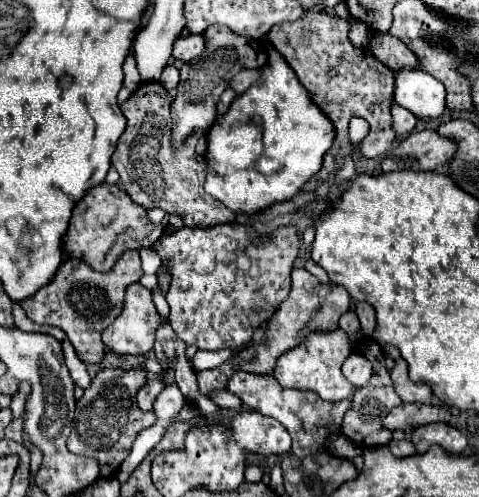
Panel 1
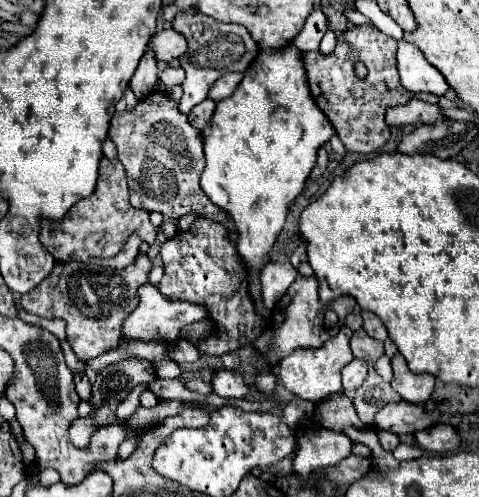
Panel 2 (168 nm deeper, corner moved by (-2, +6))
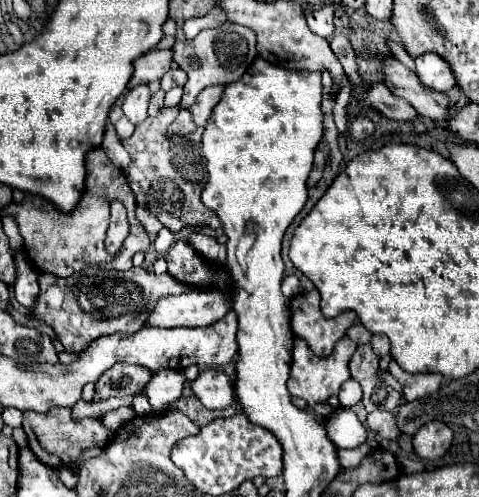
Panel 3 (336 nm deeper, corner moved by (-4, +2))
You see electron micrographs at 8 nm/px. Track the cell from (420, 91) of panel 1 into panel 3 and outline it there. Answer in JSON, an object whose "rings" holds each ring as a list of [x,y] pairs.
{"rings":[[[434,52],[416,58],[416,76],[422,86],[434,92],[450,92],[452,86],[456,84],[450,66]]]}

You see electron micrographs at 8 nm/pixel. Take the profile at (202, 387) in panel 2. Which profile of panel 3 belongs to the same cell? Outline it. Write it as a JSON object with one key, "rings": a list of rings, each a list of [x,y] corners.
{"rings":[[[162,370],[152,376],[150,384],[144,388],[144,394],[152,404],[154,412],[158,412],[164,410],[166,404],[178,400],[182,396],[182,388],[184,388],[182,370]]]}

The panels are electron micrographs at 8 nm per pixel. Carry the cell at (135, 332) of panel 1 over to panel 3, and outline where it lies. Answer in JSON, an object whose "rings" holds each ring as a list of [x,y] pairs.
{"rings":[[[190,290],[178,296],[162,296],[150,312],[146,324],[158,328],[210,326],[220,320],[232,304],[226,304],[218,292]]]}

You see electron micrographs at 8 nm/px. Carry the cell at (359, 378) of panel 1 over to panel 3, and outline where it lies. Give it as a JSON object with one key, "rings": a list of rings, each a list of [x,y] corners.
{"rings":[[[348,378],[348,380],[342,384],[342,390],[340,390],[338,398],[340,398],[340,404],[346,406],[346,408],[358,404],[358,402],[362,400],[362,388],[360,388],[360,384],[358,384],[354,378]]]}

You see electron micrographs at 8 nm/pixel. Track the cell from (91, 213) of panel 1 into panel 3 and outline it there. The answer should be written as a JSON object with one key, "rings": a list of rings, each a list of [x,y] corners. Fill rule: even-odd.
{"rings":[[[94,148],[90,150],[90,154],[86,154],[86,168],[88,168],[86,190],[78,206],[70,214],[58,212],[42,196],[32,196],[32,194],[26,194],[26,198],[20,204],[10,204],[8,208],[2,210],[2,214],[12,214],[16,218],[20,234],[24,238],[26,254],[32,260],[32,264],[38,266],[40,272],[50,272],[54,276],[66,278],[74,270],[82,270],[88,264],[110,264],[114,268],[126,270],[132,266],[132,256],[138,250],[148,250],[150,246],[150,238],[144,226],[136,218],[136,212],[134,212],[136,200],[128,186],[126,174],[108,160],[102,148]],[[112,200],[120,200],[126,206],[128,220],[130,220],[130,234],[124,240],[124,246],[116,256],[110,256],[104,250],[104,238],[106,238],[106,230],[110,224],[110,202]]]}

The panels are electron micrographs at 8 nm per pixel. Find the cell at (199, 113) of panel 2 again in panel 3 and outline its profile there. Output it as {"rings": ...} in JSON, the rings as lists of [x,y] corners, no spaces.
{"rings":[[[180,110],[180,114],[178,114],[178,118],[174,120],[174,124],[170,124],[170,136],[174,136],[174,134],[192,136],[194,142],[200,142],[202,132],[204,132],[204,128],[200,128],[200,126],[194,124],[192,112],[188,112],[188,110]]]}

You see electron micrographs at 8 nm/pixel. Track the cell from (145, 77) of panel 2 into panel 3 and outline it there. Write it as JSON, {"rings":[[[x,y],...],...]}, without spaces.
{"rings":[[[138,84],[126,92],[122,110],[132,124],[140,124],[148,116],[148,104],[150,104],[150,88],[146,84]]]}

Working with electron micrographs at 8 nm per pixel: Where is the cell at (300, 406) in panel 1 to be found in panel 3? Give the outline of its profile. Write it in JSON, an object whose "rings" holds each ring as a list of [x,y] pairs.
{"rings":[[[214,368],[200,372],[198,378],[192,382],[192,390],[210,410],[222,410],[236,402],[232,378]]]}

